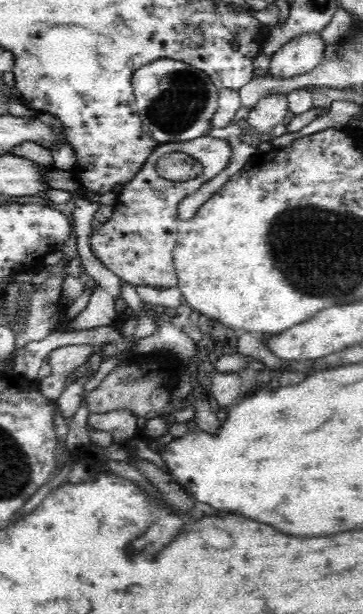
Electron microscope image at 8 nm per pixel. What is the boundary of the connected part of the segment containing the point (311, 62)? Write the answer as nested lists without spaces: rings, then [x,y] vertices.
[[[302,34],[292,38],[278,52],[269,56],[267,74],[272,78],[292,78],[316,68],[323,57],[320,34]]]

